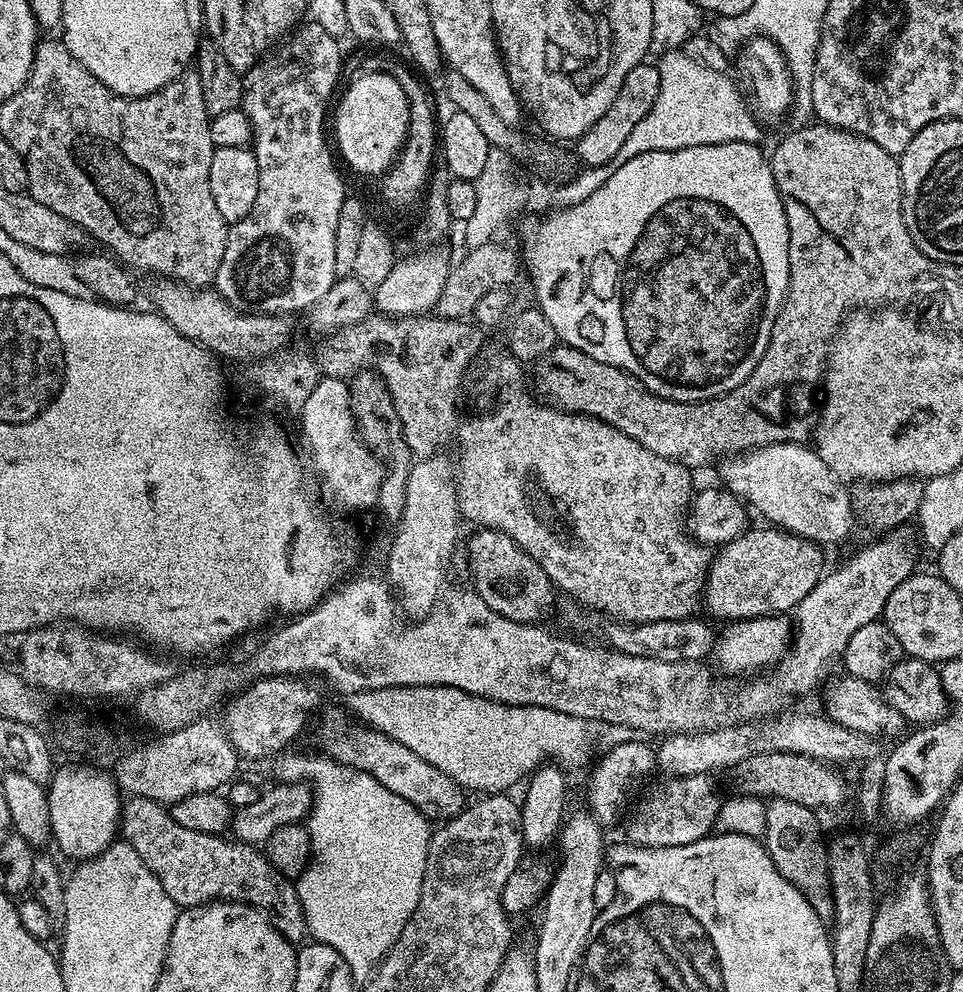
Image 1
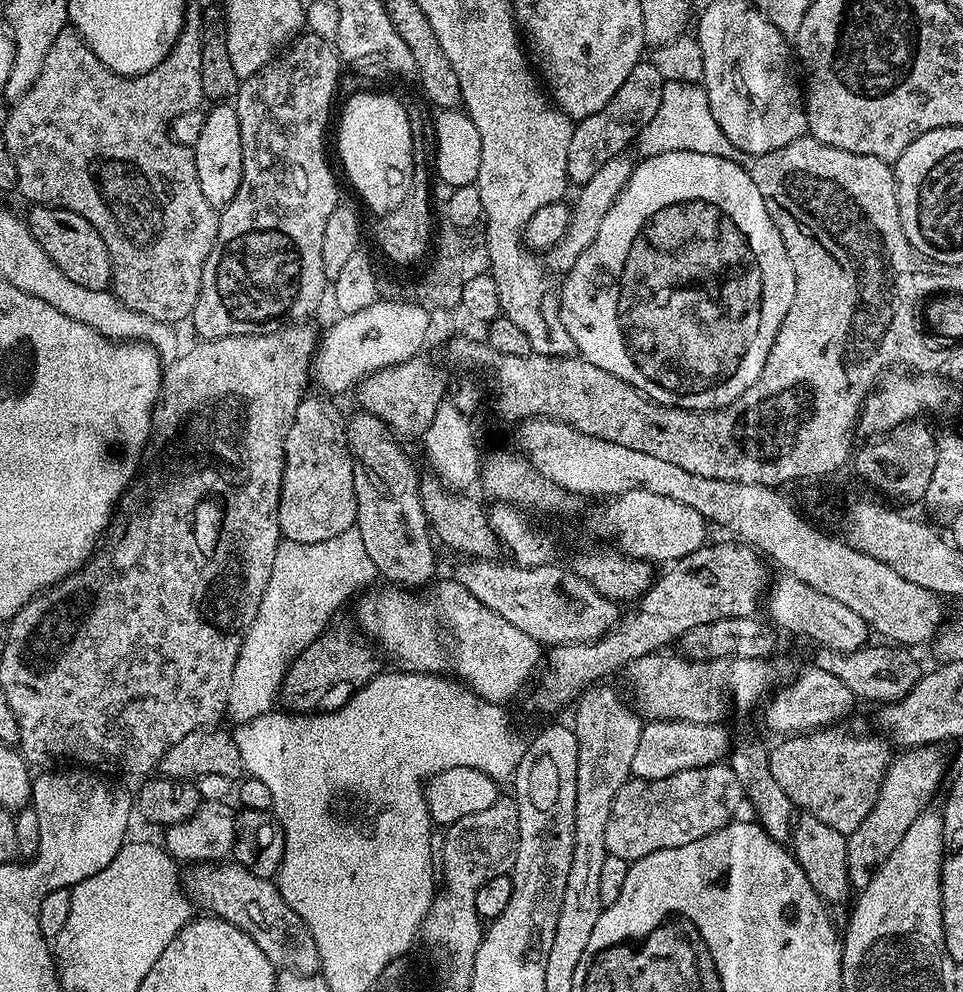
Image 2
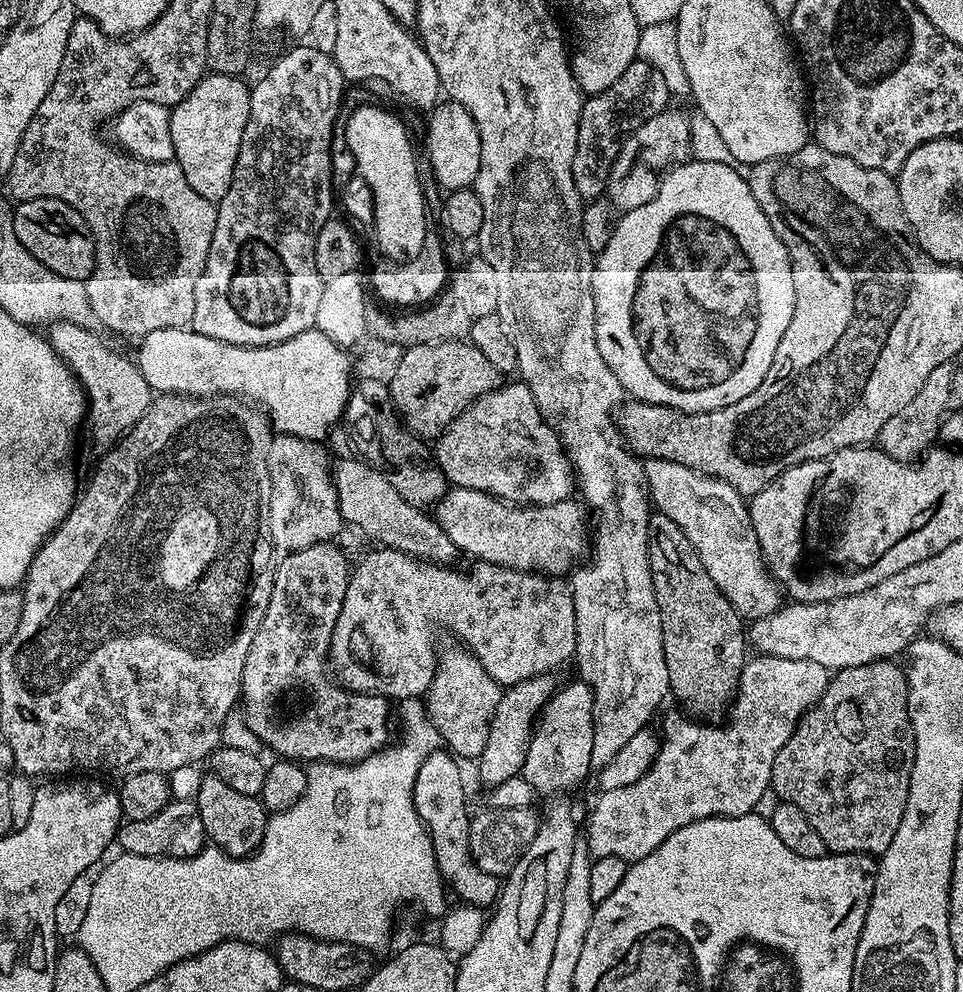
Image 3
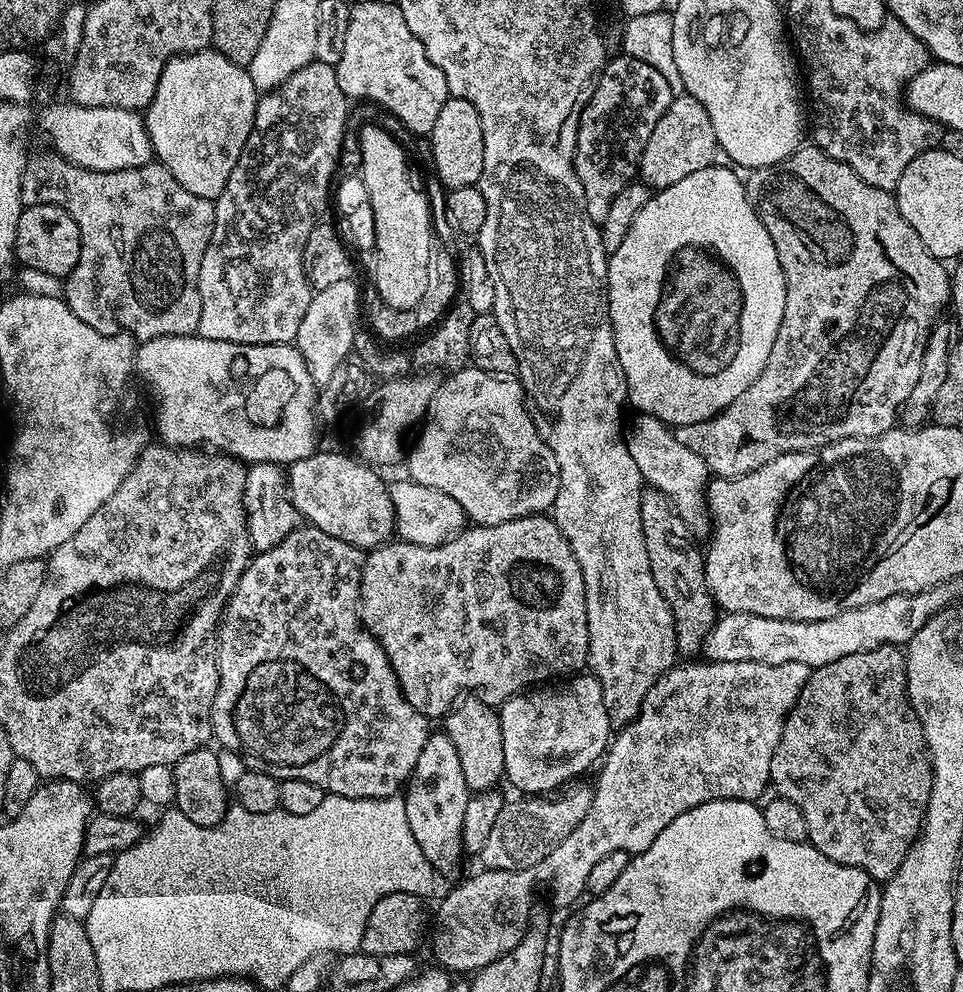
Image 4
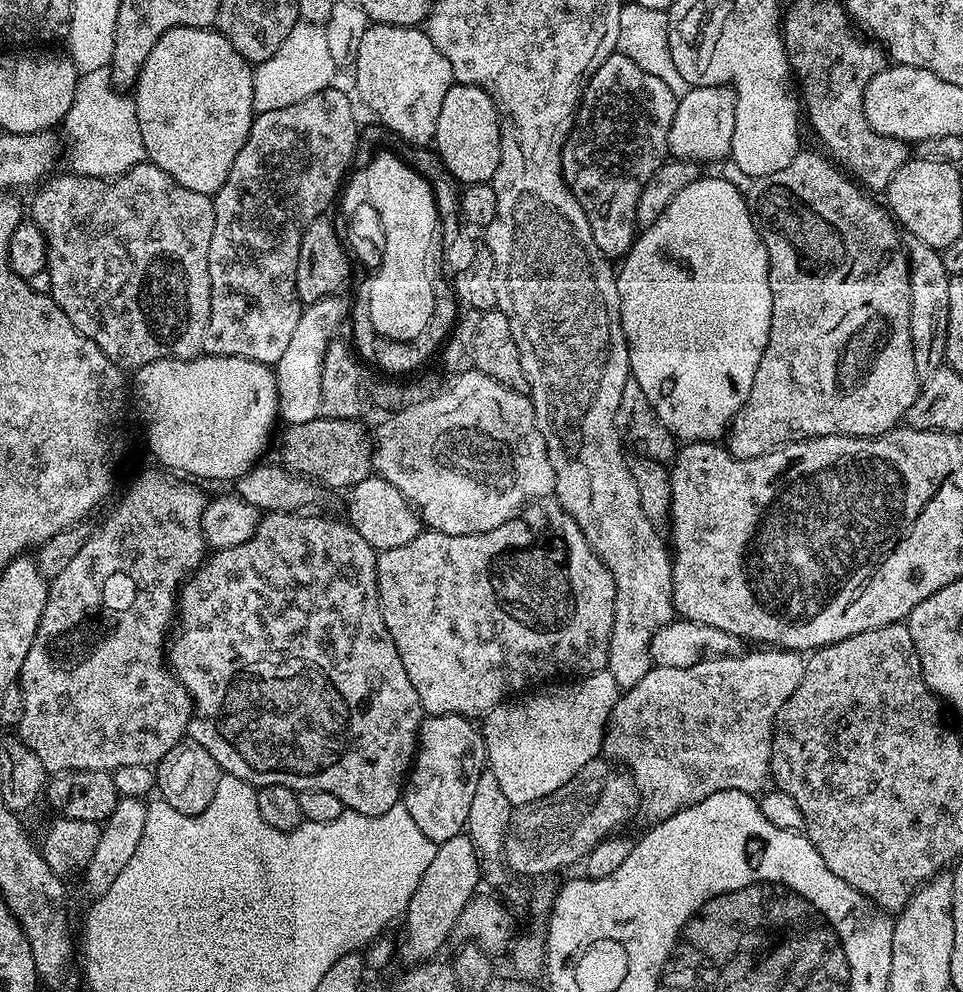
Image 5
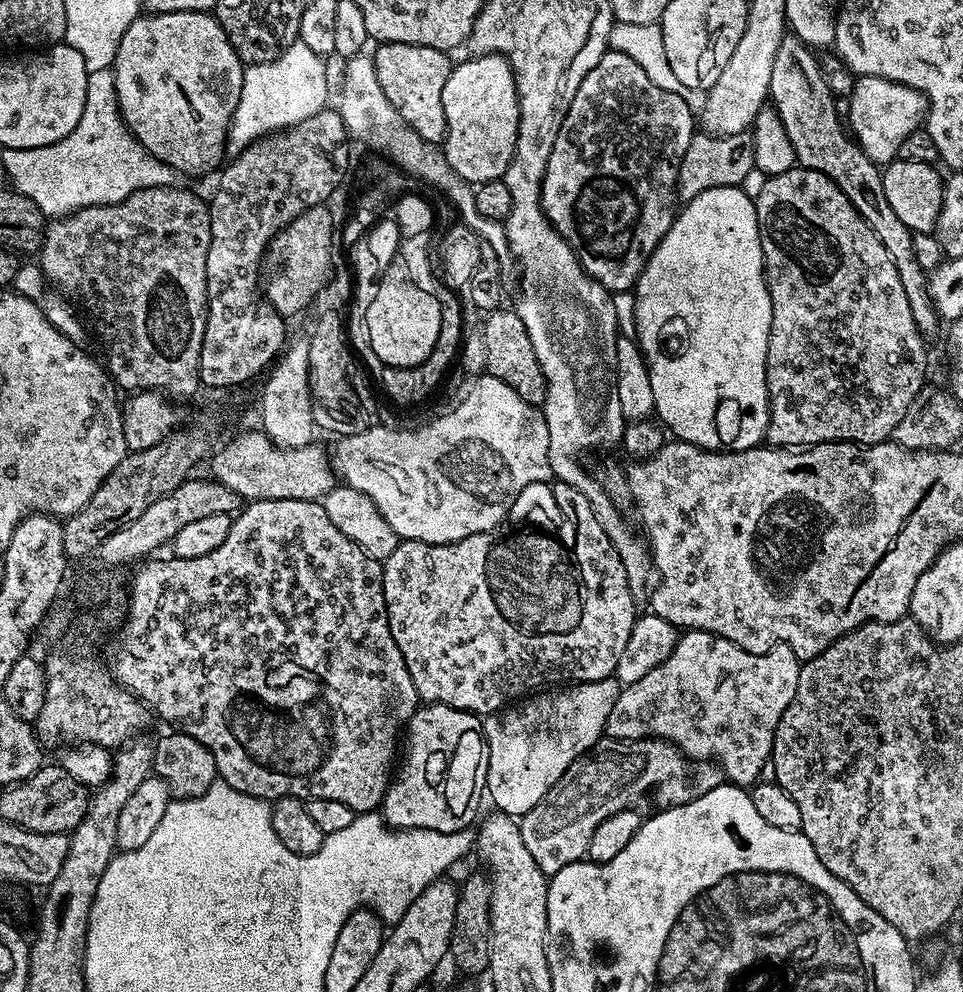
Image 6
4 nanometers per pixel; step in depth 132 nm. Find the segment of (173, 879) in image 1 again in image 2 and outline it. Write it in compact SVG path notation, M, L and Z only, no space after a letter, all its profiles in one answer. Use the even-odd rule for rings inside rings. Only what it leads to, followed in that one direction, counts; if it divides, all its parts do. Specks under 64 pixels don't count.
M235 862L198 864L187 869L182 883L193 905L204 907L205 913L238 926L238 930L254 938L254 946L266 954L272 967L281 972L317 975L322 965L318 946L302 918L282 898L272 880L258 878Z

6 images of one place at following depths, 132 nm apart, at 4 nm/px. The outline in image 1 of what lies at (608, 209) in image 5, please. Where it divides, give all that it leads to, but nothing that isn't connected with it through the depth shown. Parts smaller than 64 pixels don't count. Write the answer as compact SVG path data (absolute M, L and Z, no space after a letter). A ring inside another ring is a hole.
M641 62L634 66L634 70L630 70L630 74L626 74L626 82L622 82L622 90L618 90L614 102L610 102L606 114L602 114L602 118L598 118L598 122L594 122L594 126L590 126L590 130L586 130L579 140L575 141L574 156L579 163L581 160L584 168L597 168L613 160L618 149L626 142L626 137L634 131L634 126L638 126L638 122L642 122L642 118L650 114L654 101L658 99L660 69L655 63L648 63Z

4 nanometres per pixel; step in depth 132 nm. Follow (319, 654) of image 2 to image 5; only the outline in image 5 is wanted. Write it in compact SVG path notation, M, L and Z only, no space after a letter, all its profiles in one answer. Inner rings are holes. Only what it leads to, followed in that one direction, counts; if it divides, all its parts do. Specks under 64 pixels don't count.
M567 514L559 515L552 520L553 536L544 536L541 540L536 537L535 530L524 521L524 518L517 518L506 521L494 530L478 534L442 534L435 530L422 530L413 540L406 542L406 546L394 546L394 550L386 550L377 555L376 581L382 618L386 622L386 630L390 630L390 638L394 638L394 646L398 646L402 666L406 666L406 675L410 678L414 690L418 690L420 704L428 716L483 718L490 709L509 699L513 694L523 693L541 682L548 682L553 678L579 678L607 669L616 601L614 578L590 546L590 542L586 542L578 522L574 522L574 518Z

